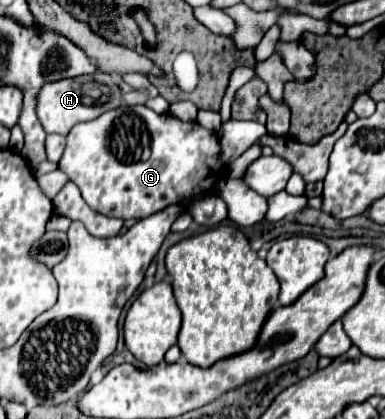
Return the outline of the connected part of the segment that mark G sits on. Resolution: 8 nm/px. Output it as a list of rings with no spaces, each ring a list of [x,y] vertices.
[[[123,105],[97,119],[77,123],[67,133],[59,169],[77,183],[91,209],[109,217],[143,219],[171,203],[185,207],[199,193],[211,193],[223,175],[217,155],[217,133],[203,129],[199,123],[185,123],[169,113],[159,115],[147,105]]]

